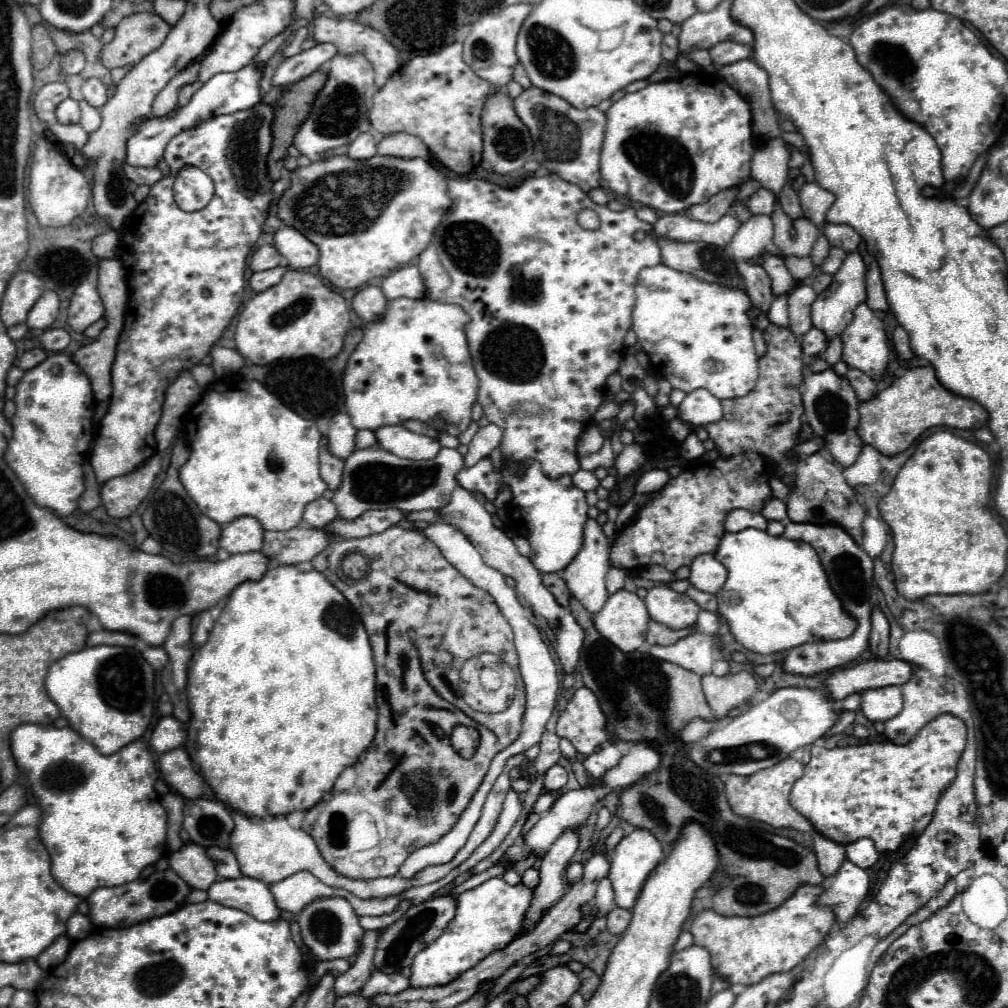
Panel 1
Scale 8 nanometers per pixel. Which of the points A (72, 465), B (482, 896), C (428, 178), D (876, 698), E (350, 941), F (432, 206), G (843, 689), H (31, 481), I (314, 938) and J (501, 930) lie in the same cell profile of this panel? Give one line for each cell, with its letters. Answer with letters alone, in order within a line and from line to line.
A H
B J
C F
D
E I
G

